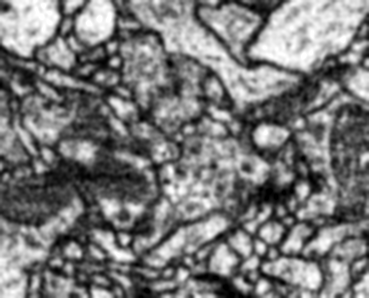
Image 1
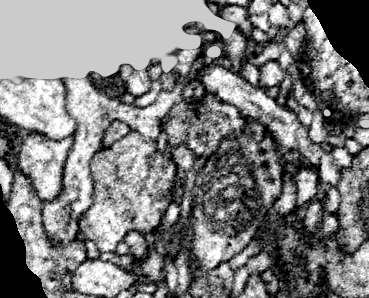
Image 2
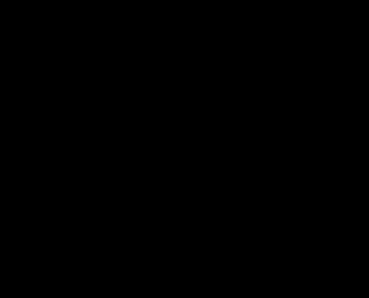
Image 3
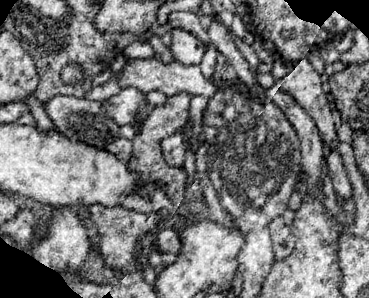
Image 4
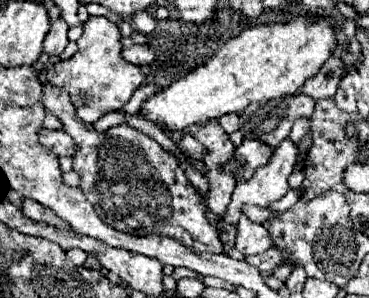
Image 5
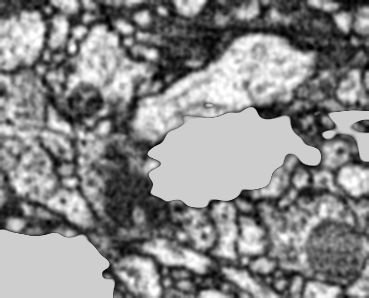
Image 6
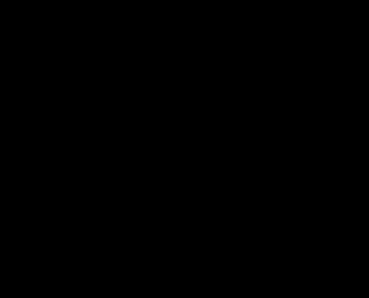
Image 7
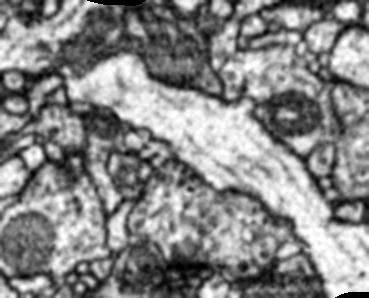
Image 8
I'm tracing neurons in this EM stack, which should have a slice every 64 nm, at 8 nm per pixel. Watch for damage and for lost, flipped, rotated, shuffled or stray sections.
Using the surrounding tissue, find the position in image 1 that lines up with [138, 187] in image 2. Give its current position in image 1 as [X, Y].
[164, 98]

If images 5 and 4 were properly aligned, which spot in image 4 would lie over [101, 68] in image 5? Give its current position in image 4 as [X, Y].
[199, 257]

